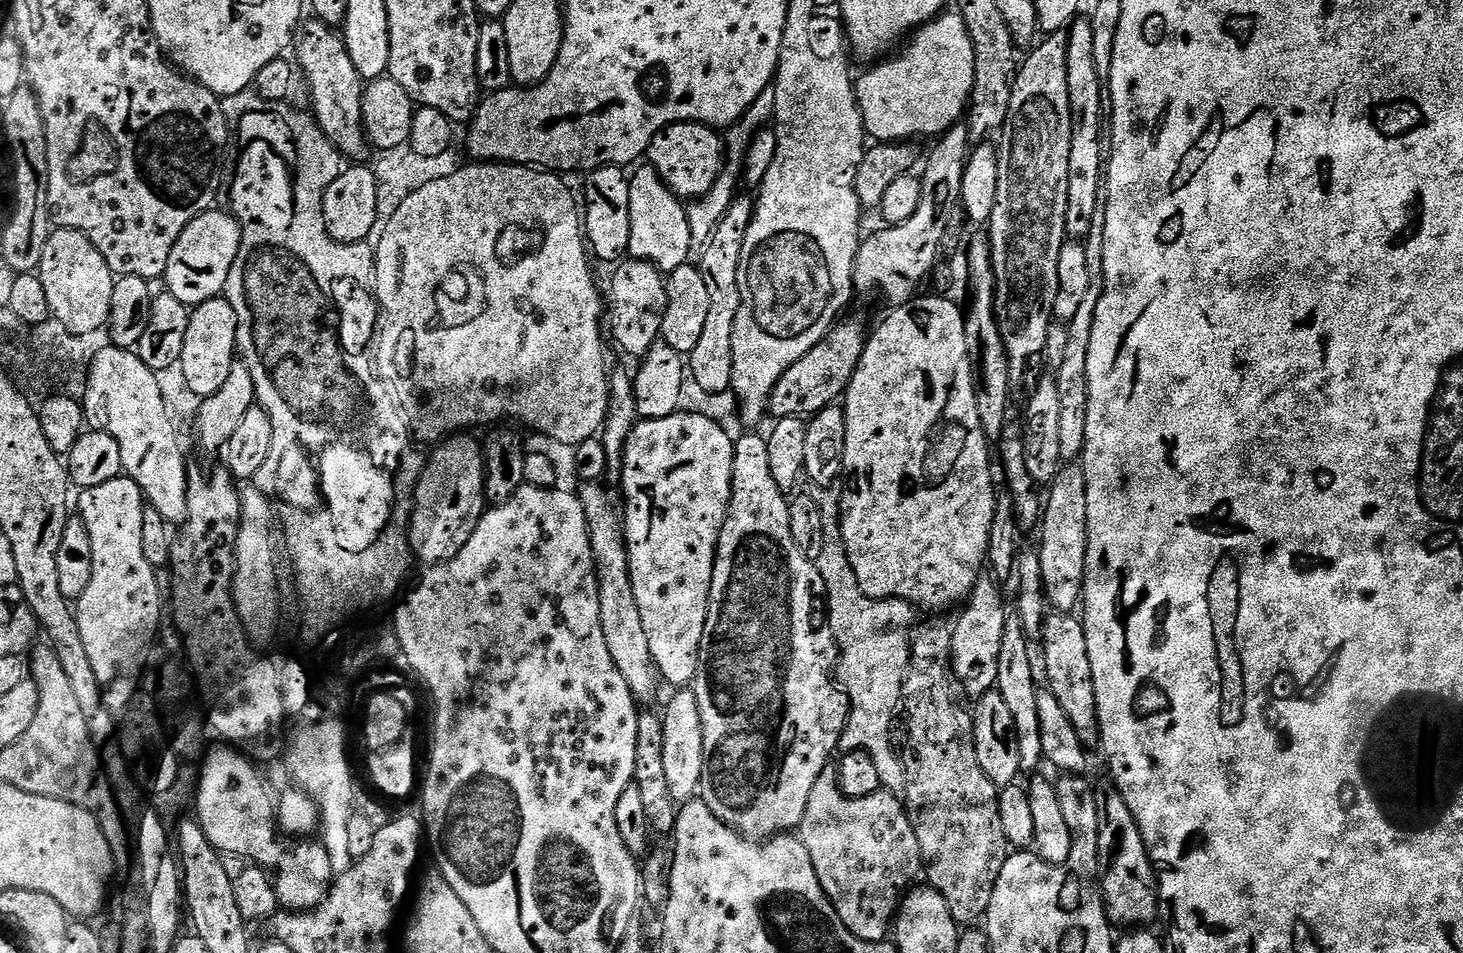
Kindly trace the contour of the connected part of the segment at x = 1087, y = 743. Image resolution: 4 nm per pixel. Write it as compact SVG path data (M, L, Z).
M1051 613L1044 621L1044 666L1048 678L1048 690L1054 694L1066 711L1079 740L1085 748L1099 747L1099 720L1097 718L1097 696L1094 690L1093 671L1090 667L1089 650L1083 623L1069 613Z

